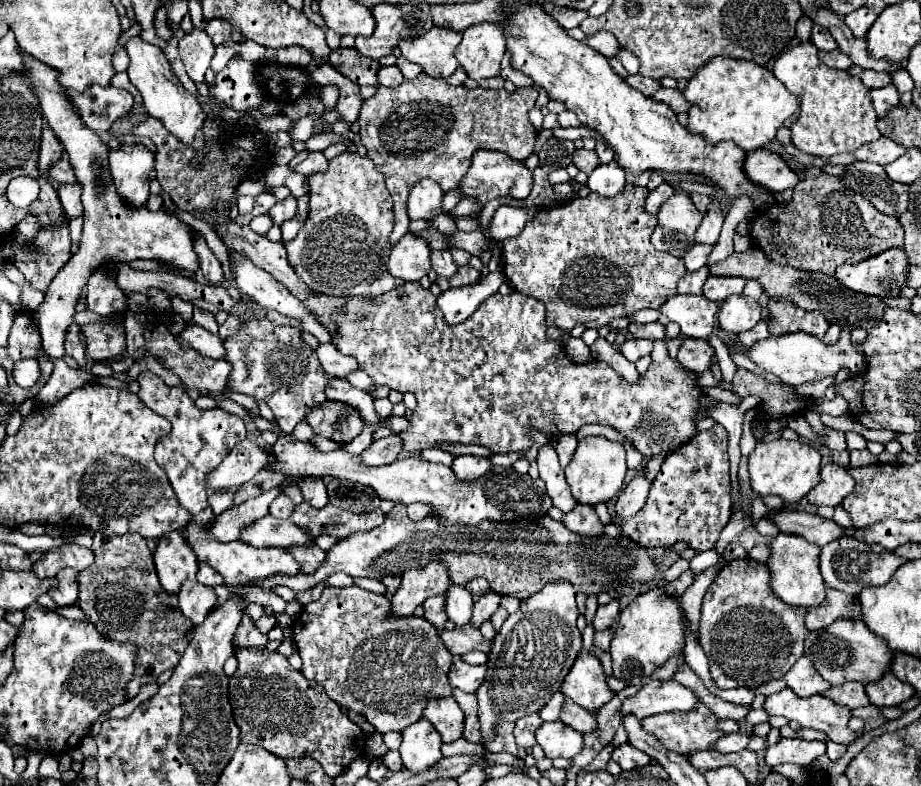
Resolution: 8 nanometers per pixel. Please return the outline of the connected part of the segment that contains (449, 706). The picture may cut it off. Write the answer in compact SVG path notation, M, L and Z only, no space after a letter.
M453 697L445 699L433 699L425 711L425 719L433 723L437 733L441 735L443 743L453 743L463 735L463 711L459 709L457 701Z

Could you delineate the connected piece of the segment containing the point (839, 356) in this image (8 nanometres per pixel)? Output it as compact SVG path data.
M801 331L781 335L781 337L771 335L767 339L757 341L753 347L749 347L747 357L755 365L765 369L767 373L773 373L775 377L779 377L783 383L789 383L789 385L801 385L801 383L807 383L807 381L823 379L827 375L835 375L841 367L847 367L851 371L861 371L863 369L863 355L859 355L853 349L849 331L841 331L841 337L835 345L825 345L815 335L801 333Z

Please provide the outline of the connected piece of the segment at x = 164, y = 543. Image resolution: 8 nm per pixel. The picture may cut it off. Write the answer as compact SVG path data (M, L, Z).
M179 531L163 535L153 553L159 581L165 591L177 593L185 579L195 579L199 563Z

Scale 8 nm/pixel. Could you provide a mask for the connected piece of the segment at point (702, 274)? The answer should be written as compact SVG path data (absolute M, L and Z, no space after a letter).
M701 267L699 271L691 271L687 275L683 275L683 279L679 281L679 293L701 293L701 287L705 283L705 279L709 277L709 269Z

